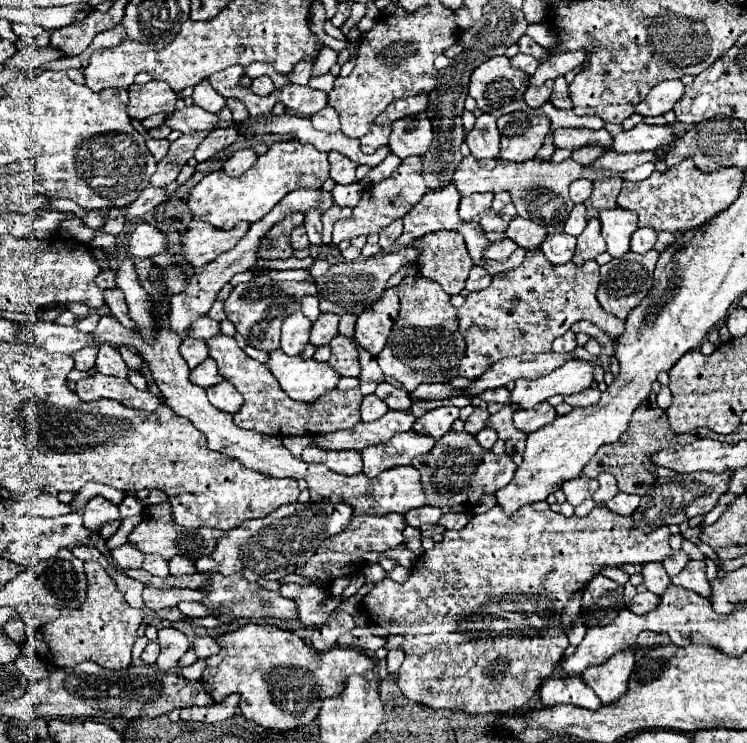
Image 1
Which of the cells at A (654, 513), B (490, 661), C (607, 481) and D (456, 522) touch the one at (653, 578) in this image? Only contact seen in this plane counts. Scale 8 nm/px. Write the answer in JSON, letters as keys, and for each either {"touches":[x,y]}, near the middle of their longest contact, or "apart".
{"A":"apart","B":{"touches":[651,562]},"C":"apart","D":"apart"}

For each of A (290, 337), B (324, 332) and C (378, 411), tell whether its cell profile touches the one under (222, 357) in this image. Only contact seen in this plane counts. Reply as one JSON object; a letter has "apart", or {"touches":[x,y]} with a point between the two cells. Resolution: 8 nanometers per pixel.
{"A":"apart","B":"apart","C":{"touches":[360,407]}}

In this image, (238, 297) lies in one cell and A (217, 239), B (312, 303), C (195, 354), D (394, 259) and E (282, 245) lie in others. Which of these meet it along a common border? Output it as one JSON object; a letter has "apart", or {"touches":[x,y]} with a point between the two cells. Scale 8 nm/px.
{"A":"apart","B":{"touches":[304,296]},"C":"apart","D":{"touches":[316,287]},"E":"apart"}

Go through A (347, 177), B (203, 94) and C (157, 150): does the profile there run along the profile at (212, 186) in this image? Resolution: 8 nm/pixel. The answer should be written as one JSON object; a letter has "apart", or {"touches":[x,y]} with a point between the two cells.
{"A":{"touches":[328,165]},"B":"apart","C":"apart"}

